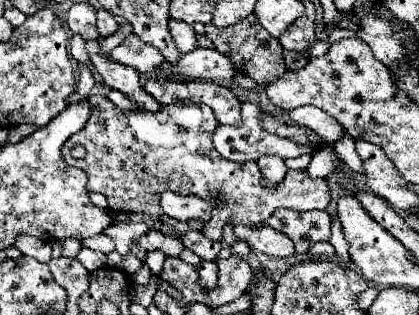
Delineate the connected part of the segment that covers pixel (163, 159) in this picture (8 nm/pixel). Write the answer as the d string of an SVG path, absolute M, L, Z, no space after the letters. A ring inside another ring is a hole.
M90 95L88 103L92 113L86 127L62 145L62 157L70 167L86 171L86 189L90 193L102 193L108 199L108 215L112 223L144 221L150 229L180 237L190 227L162 215L158 199L162 191L182 191L186 195L198 193L208 201L222 203L222 207L213 209L210 220L205 224L202 233L206 237L220 241L222 227L230 223L236 237L246 241L254 251L268 257L288 257L294 255L294 245L286 239L286 235L266 225L266 219L280 207L310 211L326 209L330 203L326 179L312 179L304 169L288 169L286 179L274 191L266 191L258 183L256 163L232 163L218 155L212 145L212 133L218 127L218 121L206 105L174 103L164 105L158 113L146 113L122 111L102 95ZM74 145L86 147L88 153L84 159L74 159L70 155Z

